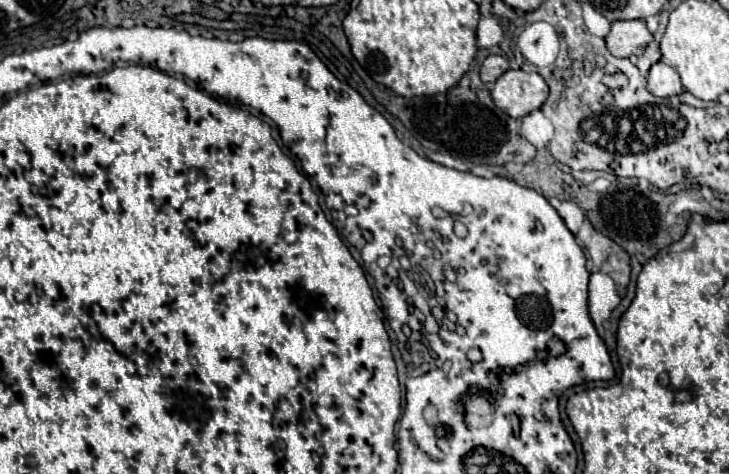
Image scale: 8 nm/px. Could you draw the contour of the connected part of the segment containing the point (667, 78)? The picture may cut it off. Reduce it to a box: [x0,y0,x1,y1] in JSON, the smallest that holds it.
[648,62,682,96]

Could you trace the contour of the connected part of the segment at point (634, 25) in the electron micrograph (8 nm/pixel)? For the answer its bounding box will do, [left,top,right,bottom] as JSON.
[606,20,652,58]

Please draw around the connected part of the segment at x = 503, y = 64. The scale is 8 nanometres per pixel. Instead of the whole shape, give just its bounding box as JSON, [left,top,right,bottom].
[480,56,510,82]

